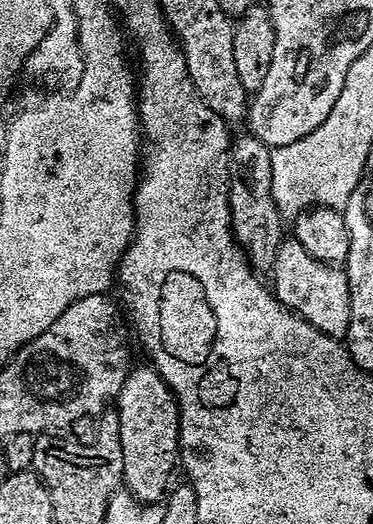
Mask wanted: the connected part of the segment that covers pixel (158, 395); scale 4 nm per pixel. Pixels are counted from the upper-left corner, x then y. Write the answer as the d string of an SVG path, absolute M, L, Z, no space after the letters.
M145 365L129 371L114 405L118 407L122 441L123 484L140 502L157 504L167 494L170 477L179 462L180 412L176 397L155 368Z

